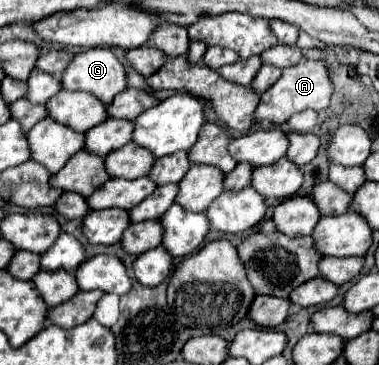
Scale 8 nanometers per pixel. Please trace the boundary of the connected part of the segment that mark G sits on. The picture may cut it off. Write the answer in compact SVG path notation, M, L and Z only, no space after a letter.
M103 47L77 53L61 79L65 89L99 95L103 103L111 103L117 93L127 89L125 65Z

